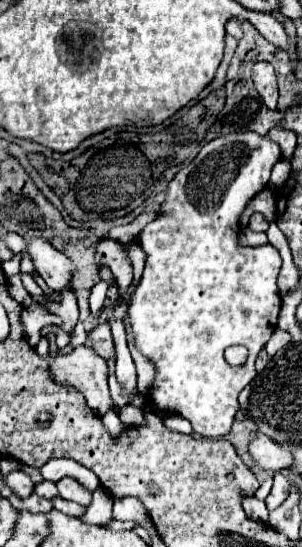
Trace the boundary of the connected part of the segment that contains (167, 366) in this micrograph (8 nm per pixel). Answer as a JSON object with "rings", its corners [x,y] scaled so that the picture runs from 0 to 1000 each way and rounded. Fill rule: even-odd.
{"rings":[[[791,241],[685,260],[560,333],[553,362],[533,373],[546,395],[493,406],[460,428],[460,446],[487,464],[487,479],[474,508],[434,541],[421,578],[434,585],[434,611],[454,640],[493,654],[520,676],[487,713],[487,735],[526,753],[619,764],[639,775],[639,790],[672,801],[732,801],[765,786],[791,750],[785,724],[844,691],[844,654],[917,600],[930,567],[917,501],[930,494],[930,468],[891,446],[864,453],[798,450],[791,395],[838,358],[884,340],[897,307],[924,293],[924,263],[851,241]],[[772,629],[825,636],[805,669],[765,669],[738,651],[745,636]]]}

